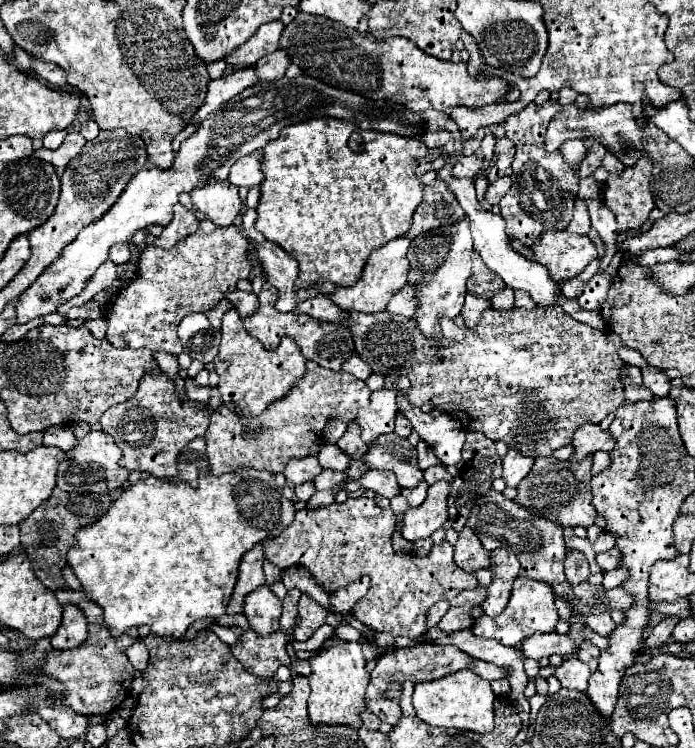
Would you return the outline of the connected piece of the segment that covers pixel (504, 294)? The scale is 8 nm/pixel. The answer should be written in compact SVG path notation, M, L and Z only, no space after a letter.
M505 287L503 291L499 291L497 295L493 295L489 299L491 307L497 311L505 311L505 309L513 309L513 291L509 287Z

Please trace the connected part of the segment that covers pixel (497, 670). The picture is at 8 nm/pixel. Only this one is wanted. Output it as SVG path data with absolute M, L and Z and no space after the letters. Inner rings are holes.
M425 641L425 643L419 643L415 647L407 647L407 649L397 649L389 655L383 655L375 669L371 671L371 683L367 687L367 707L373 709L373 713L379 715L381 721L385 723L391 723L395 725L401 717L401 707L395 705L395 709L391 709L391 701L385 697L385 691L389 689L389 683L405 683L405 681L411 681L411 683L423 683L423 681L433 681L433 679L441 679L449 673L455 673L455 671L461 671L461 669L471 669L473 673L477 673L479 677L487 679L487 681L495 681L495 679L507 679L509 671L503 669L503 667L497 667L497 665L491 665L491 663L485 663L485 661L477 661L469 655L465 655L463 651L457 651L457 647L449 647L449 645L437 645L437 643L431 643L431 641Z

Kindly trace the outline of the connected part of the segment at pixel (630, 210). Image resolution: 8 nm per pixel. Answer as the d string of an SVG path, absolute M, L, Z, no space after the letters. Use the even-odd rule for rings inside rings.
M639 159L635 167L627 167L621 175L609 175L603 185L603 201L615 213L619 231L639 231L649 213L655 209L651 195L651 159Z

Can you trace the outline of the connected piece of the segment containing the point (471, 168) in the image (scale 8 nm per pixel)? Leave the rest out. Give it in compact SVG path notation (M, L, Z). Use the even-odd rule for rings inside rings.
M475 155L463 157L453 165L453 177L455 179L471 179L479 169L483 167L483 161L479 161Z

